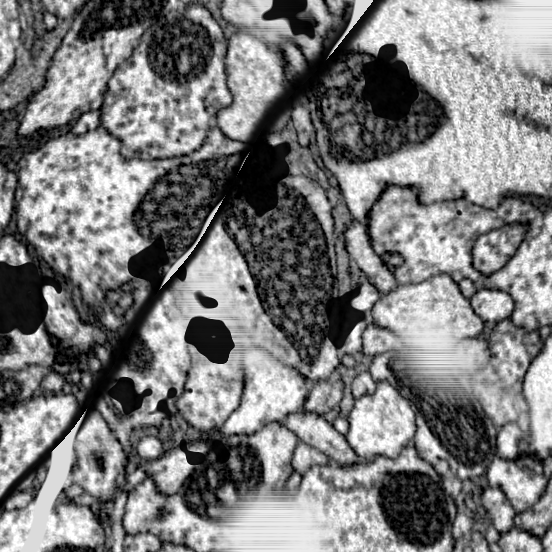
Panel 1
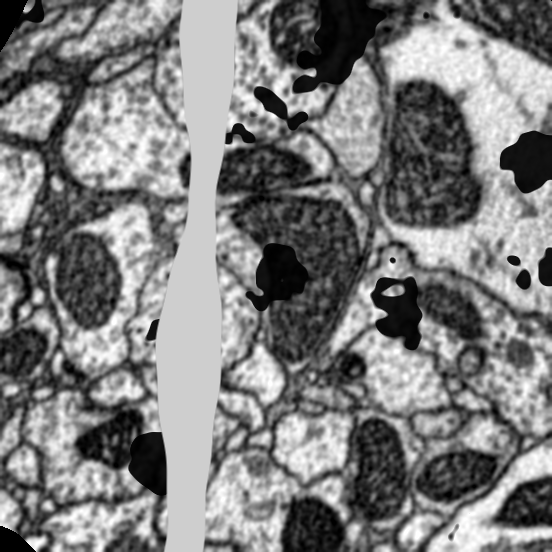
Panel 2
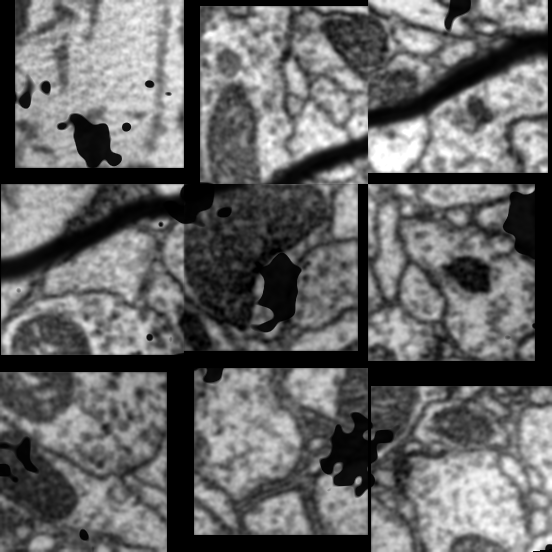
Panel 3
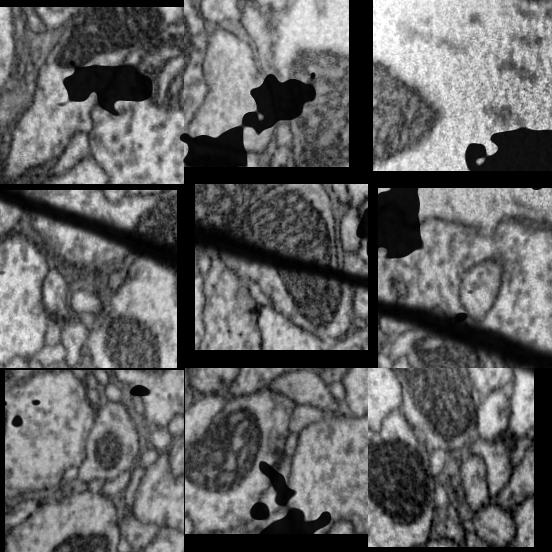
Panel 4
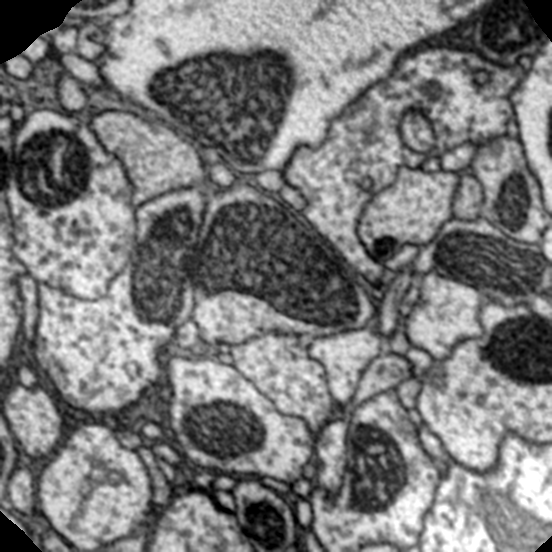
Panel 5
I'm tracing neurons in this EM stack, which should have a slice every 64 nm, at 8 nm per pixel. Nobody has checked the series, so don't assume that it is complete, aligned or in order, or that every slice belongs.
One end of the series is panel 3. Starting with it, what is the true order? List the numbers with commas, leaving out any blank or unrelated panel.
3, 2, 5, 4, 1

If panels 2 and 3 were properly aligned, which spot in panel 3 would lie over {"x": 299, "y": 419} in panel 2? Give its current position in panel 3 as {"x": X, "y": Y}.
{"x": 375, "y": 152}

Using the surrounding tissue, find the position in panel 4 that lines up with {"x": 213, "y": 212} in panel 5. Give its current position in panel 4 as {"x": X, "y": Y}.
{"x": 275, "y": 190}

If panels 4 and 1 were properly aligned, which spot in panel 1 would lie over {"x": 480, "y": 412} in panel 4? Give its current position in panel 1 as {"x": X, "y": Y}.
{"x": 498, "y": 441}

